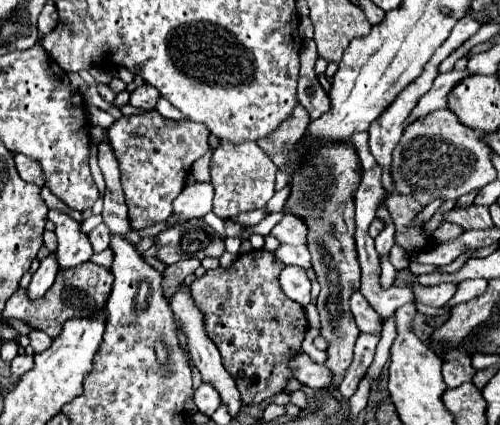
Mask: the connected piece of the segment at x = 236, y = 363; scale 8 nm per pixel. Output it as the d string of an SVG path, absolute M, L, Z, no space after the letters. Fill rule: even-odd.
M249 251L239 255L239 259L235 259L231 267L217 267L191 283L191 297L197 309L203 313L207 335L217 345L219 353L225 355L225 369L235 379L243 405L257 405L285 389L287 381L293 379L287 361L301 349L307 331L305 309L299 303L285 297L285 293L281 291L279 273L283 267L285 265L281 261L277 265L277 259L271 251Z

